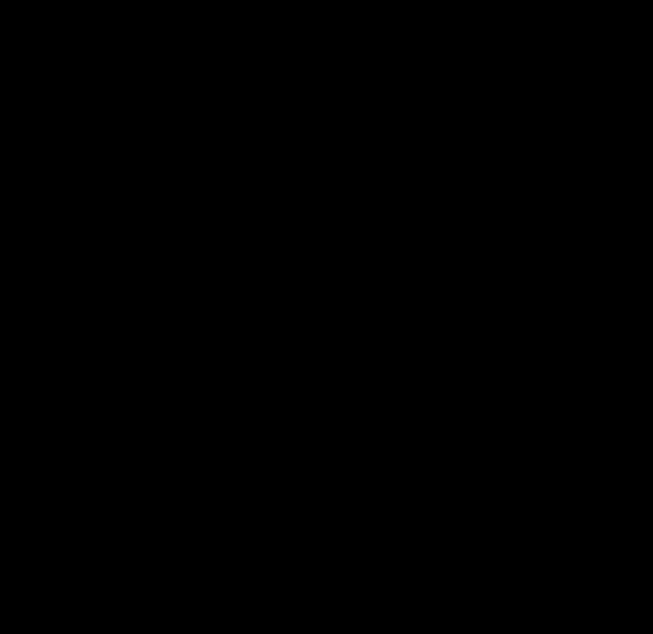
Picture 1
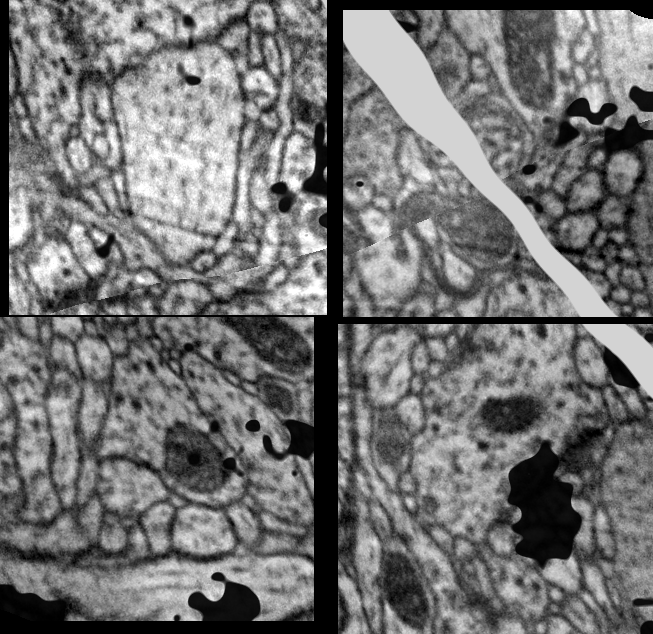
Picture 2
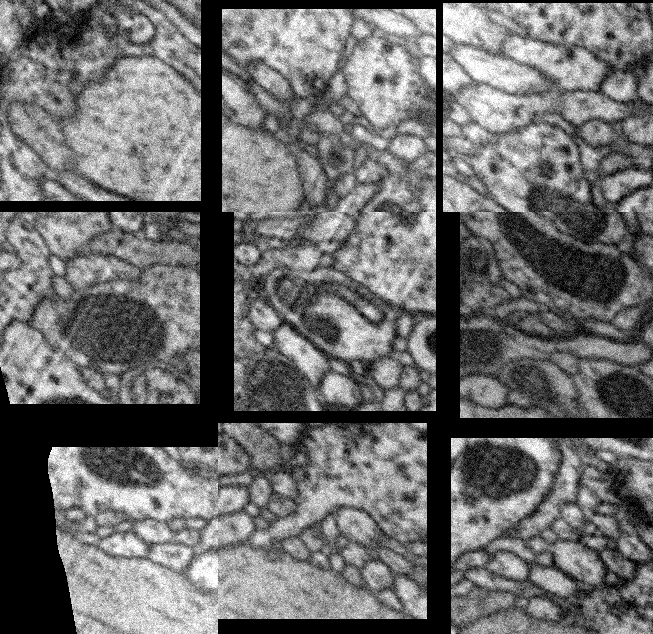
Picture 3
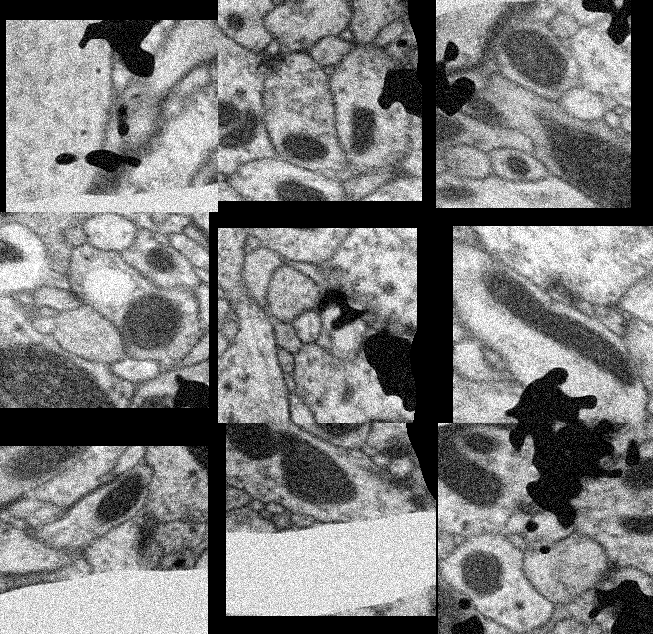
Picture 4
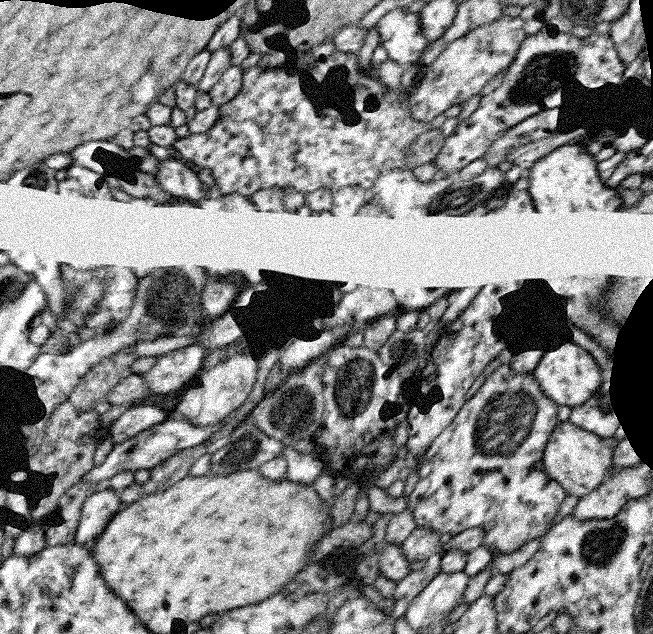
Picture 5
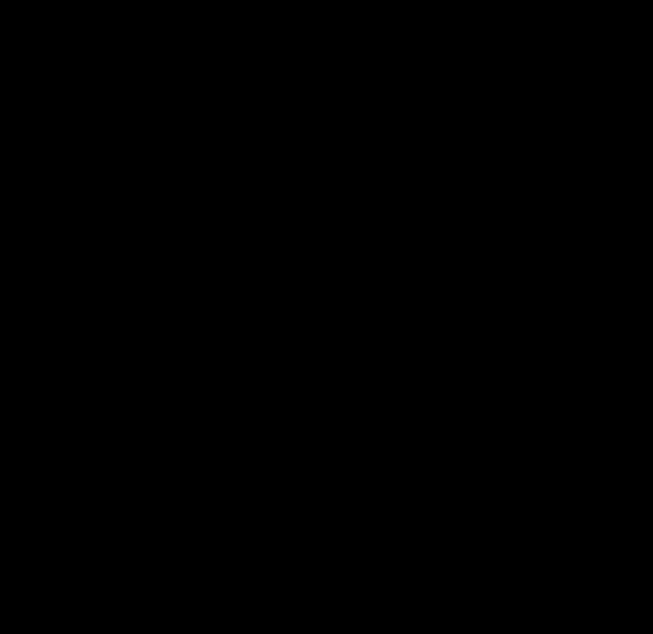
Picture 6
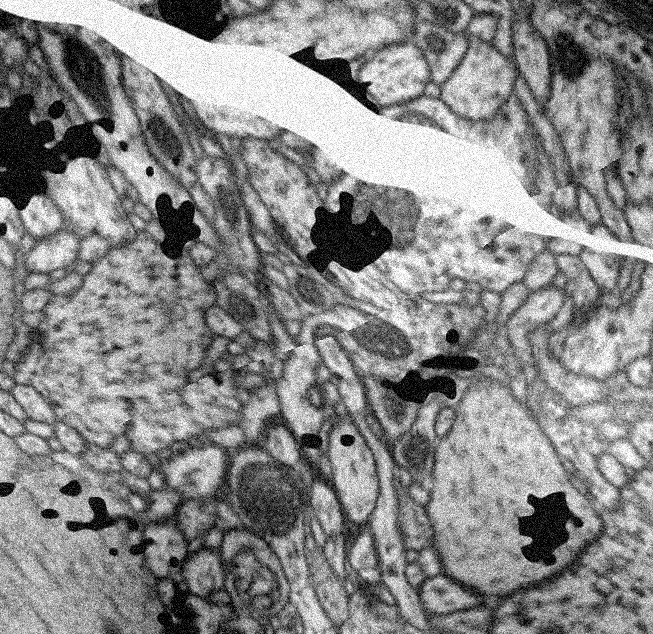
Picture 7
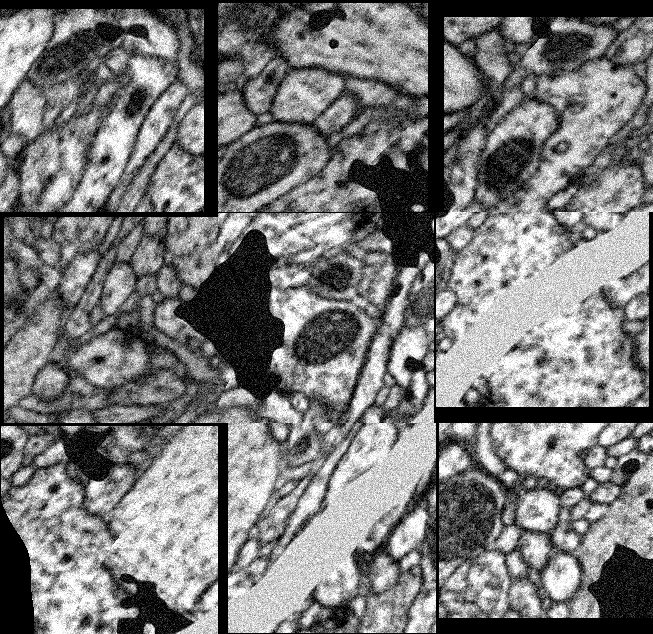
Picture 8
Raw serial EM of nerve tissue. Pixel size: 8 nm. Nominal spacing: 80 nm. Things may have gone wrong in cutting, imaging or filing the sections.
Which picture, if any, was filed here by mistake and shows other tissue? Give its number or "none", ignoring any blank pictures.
4

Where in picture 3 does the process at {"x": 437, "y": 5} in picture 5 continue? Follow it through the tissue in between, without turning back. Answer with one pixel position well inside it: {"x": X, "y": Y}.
{"x": 584, "y": 565}

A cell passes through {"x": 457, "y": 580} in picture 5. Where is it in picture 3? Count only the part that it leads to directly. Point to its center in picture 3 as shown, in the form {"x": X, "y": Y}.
{"x": 447, "y": 74}

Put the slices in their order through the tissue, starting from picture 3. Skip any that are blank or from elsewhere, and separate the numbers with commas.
3, 2, 8, 7, 5

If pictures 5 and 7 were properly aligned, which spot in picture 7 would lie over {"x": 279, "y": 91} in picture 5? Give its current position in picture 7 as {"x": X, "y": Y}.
{"x": 54, "y": 360}

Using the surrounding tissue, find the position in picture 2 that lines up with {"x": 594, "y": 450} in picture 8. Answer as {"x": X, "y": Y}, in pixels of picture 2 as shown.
{"x": 576, "y": 330}

